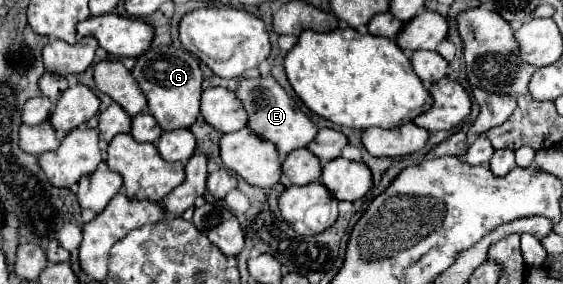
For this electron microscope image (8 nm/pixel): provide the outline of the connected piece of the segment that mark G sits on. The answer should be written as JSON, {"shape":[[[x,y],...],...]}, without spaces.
{"shape":[[[174,46],[148,48],[142,56],[136,58],[132,76],[148,100],[148,112],[158,120],[162,130],[190,128],[194,124],[200,112],[200,94],[204,78],[198,60],[190,52]]]}

